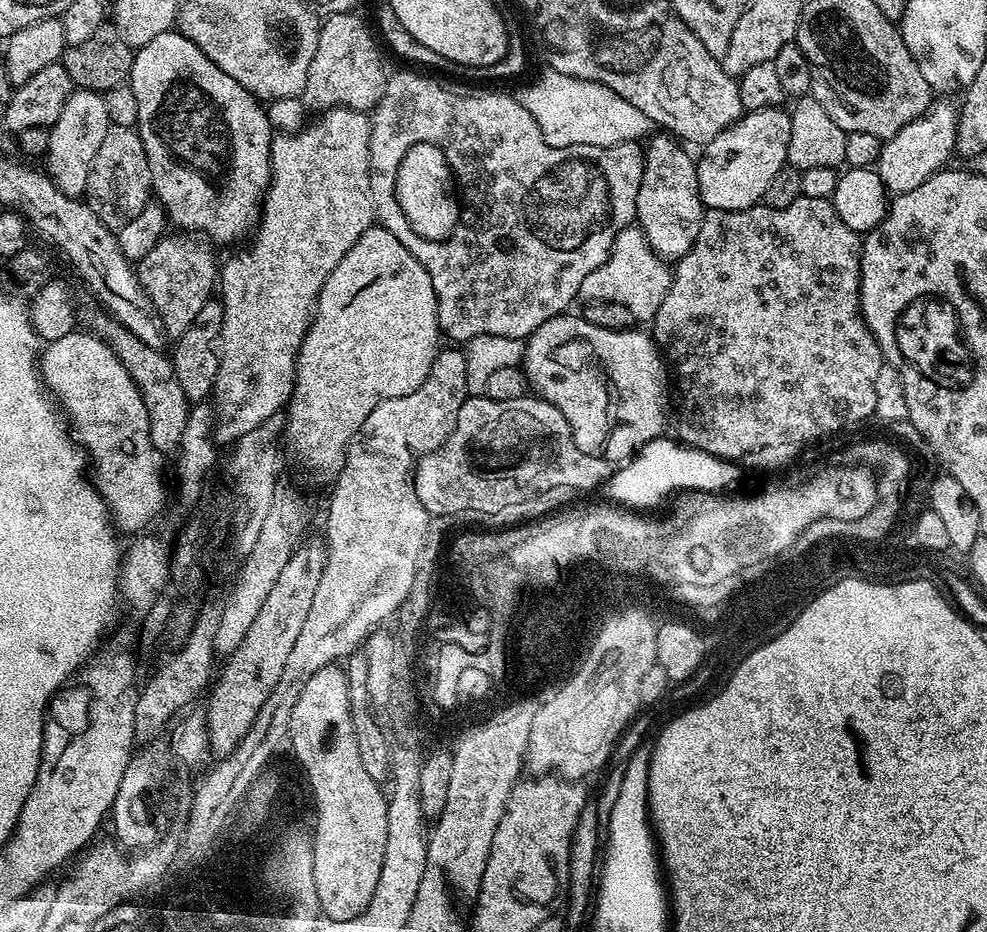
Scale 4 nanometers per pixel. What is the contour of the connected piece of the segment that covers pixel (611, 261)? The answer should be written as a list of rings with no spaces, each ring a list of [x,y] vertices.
[[[629,226],[616,235],[606,262],[602,262],[598,270],[590,270],[590,274],[586,274],[580,287],[579,299],[584,302],[618,303],[629,308],[636,322],[651,322],[656,319],[658,306],[662,306],[662,298],[666,298],[670,290],[673,275],[673,269],[661,260],[644,237],[643,229]]]

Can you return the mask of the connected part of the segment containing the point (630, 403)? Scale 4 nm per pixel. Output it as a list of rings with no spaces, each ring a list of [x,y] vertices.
[[[572,315],[550,318],[532,332],[524,345],[523,375],[535,395],[562,410],[562,418],[570,422],[578,450],[609,462],[627,462],[647,443],[665,435],[664,423],[668,420],[665,357],[647,331],[635,332],[636,328],[632,326],[605,326],[587,320],[583,315]]]

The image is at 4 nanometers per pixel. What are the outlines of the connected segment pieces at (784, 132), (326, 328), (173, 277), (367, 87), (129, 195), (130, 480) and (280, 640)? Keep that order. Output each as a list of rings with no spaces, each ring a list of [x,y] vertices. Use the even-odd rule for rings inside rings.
[[[780,106],[748,112],[710,143],[703,145],[701,152],[704,153],[698,156],[696,173],[700,201],[705,209],[737,212],[763,201],[766,186],[770,186],[774,174],[788,164],[791,121],[791,115]]]
[[[379,226],[368,228],[366,234],[362,234],[362,238],[358,238],[358,242],[354,242],[354,246],[350,246],[346,258],[342,258],[342,262],[338,262],[338,266],[334,266],[334,270],[326,278],[320,296],[316,299],[316,310],[312,322],[308,325],[308,332],[304,336],[300,352],[296,356],[296,380],[292,384],[292,397],[288,399],[286,405],[288,421],[286,419],[283,421],[282,436],[287,443],[289,440],[296,447],[297,462],[308,472],[321,472],[324,476],[329,475],[328,477],[340,472],[344,465],[348,444],[362,426],[362,422],[366,422],[366,418],[370,418],[370,410],[374,410],[374,406],[378,406],[378,402],[383,400],[414,394],[414,390],[418,390],[418,386],[422,386],[422,382],[426,382],[426,378],[430,374],[430,366],[434,362],[441,344],[442,333],[438,322],[438,306],[434,286],[430,282],[430,274],[426,274],[422,262],[418,262],[418,258],[414,258],[414,254],[410,254],[410,250],[406,250],[406,246],[402,246],[402,242],[398,242],[398,238],[394,238],[394,234],[390,234],[390,230]]]
[[[183,230],[177,231],[175,234],[177,236],[172,236],[172,234],[163,236],[154,246],[154,250],[150,250],[150,254],[146,254],[138,264],[140,285],[153,304],[163,331],[172,338],[186,334],[186,330],[190,330],[190,326],[198,318],[198,310],[202,310],[202,306],[206,306],[206,302],[213,295],[218,284],[217,249],[203,235]]]
[[[355,11],[333,12],[325,19],[328,21],[320,24],[318,46],[314,50],[314,62],[310,62],[310,70],[306,74],[302,99],[291,96],[285,100],[273,100],[267,105],[268,121],[273,129],[284,134],[299,132],[306,123],[304,104],[308,108],[316,108],[315,110],[325,108],[371,110],[376,107],[386,90],[388,76],[386,71],[384,72],[383,62],[380,61],[381,45],[373,29],[371,27],[368,29],[364,25],[363,18],[356,15]]]
[[[116,124],[109,127],[106,138],[102,138],[102,146],[98,146],[98,154],[94,154],[84,196],[88,208],[111,230],[126,226],[126,222],[134,222],[134,218],[144,212],[152,196],[152,179],[146,150],[135,127]]]
[[[73,330],[65,337],[51,341],[39,357],[38,371],[45,389],[62,409],[75,439],[86,450],[87,459],[96,463],[94,487],[108,505],[112,523],[121,533],[136,534],[147,529],[144,527],[164,508],[165,457],[156,449],[154,442],[150,442],[150,418],[134,378],[130,378],[126,366],[122,366],[107,344],[99,336],[88,332]]]
[[[274,584],[270,594],[266,594],[266,602],[262,602],[254,623],[250,625],[250,630],[246,630],[246,638],[242,638],[239,646],[225,659],[228,661],[220,677],[217,680],[215,677],[207,693],[208,746],[213,757],[229,756],[240,745],[258,710],[262,710],[266,698],[282,678],[286,658],[290,658],[290,650],[294,650],[294,642],[306,623],[306,614],[310,614],[314,596],[294,596],[286,590],[280,592],[280,588],[280,584]]]

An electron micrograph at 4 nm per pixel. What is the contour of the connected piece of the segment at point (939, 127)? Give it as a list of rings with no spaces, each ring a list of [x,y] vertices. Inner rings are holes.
[[[938,102],[924,116],[912,120],[898,134],[885,141],[876,163],[884,187],[894,194],[909,192],[928,180],[936,171],[941,171],[955,153],[958,128],[957,109]]]

